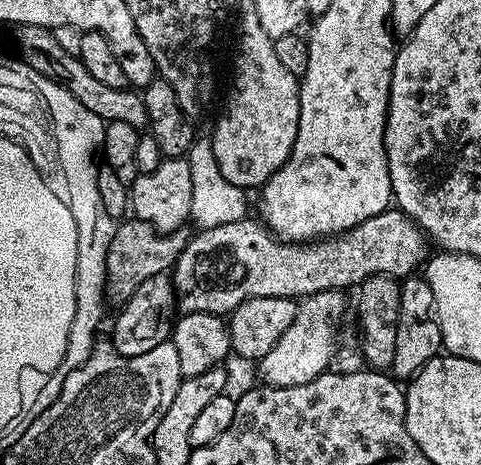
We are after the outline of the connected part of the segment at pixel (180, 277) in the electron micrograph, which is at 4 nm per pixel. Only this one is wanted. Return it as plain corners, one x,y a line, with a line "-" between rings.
387,209
382,211
376,217
368,217
368,221
360,221
360,225
356,225
352,229
343,231
340,235
332,235
325,239
311,241
309,243
288,243
278,238
269,227
263,225
257,218
245,217
236,221
229,221
228,224
218,224
212,228
202,227
197,233
191,234
189,241
186,243
185,249
180,253
180,257
174,263
172,268
172,282
174,285
174,297
176,300
176,307
182,313
212,313
213,315
220,315
223,317
229,316
230,312
234,311
240,304
249,299
256,297
280,297
281,299
293,299
301,301
306,296
312,293
320,293
321,291
342,291
350,287
350,289
357,288
359,283
364,282
368,277
373,275
391,275
394,279
399,281
413,276
414,271
423,266
428,258
428,240
422,230
412,222
405,213
397,209

